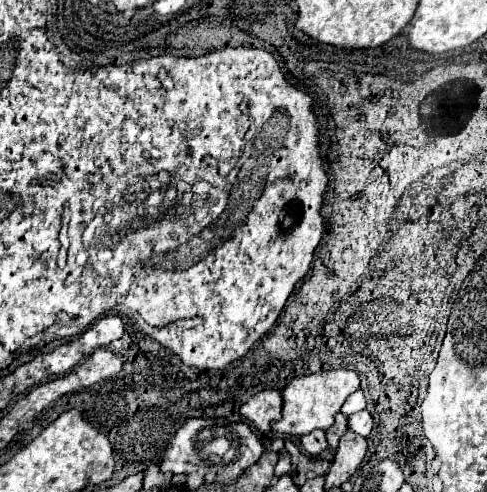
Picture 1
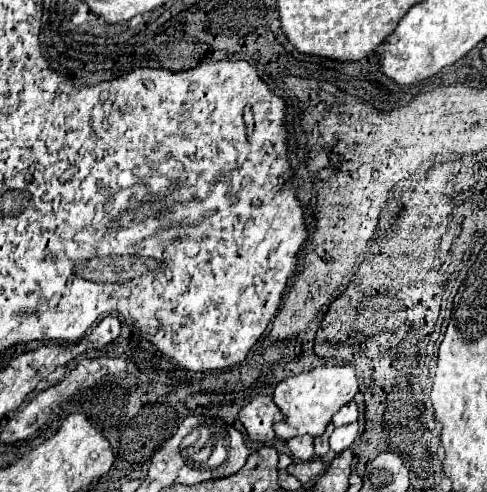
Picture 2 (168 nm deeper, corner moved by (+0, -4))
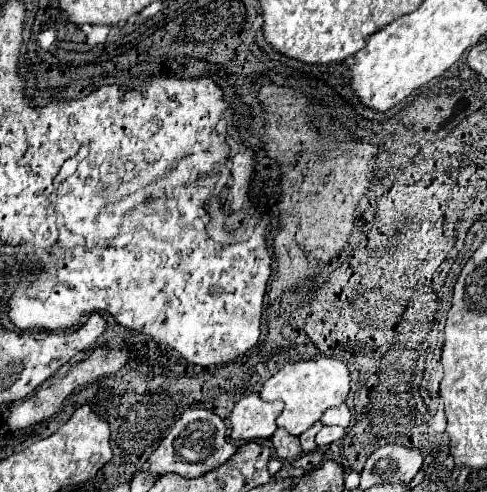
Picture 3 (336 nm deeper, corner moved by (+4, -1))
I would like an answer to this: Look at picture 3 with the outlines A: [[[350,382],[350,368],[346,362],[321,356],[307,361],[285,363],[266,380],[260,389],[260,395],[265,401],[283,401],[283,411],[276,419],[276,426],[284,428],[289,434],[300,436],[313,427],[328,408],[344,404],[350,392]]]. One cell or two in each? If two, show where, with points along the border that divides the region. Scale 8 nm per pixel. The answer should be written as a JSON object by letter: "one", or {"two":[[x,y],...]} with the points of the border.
{"A":"one"}

